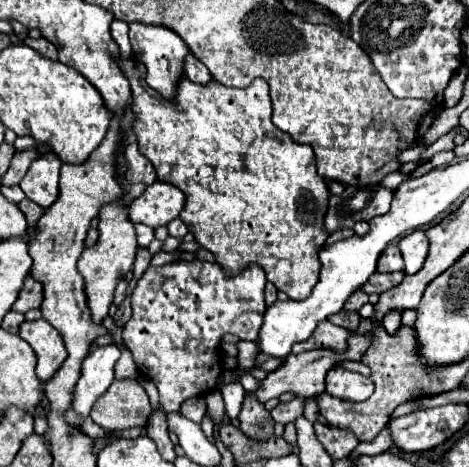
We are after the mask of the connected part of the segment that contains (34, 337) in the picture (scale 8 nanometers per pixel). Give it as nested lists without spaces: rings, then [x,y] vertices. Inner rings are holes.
[[[40,318],[34,322],[28,322],[28,320],[22,322],[20,338],[24,338],[36,352],[36,358],[38,358],[36,376],[42,382],[48,382],[68,356],[62,336],[56,332],[56,328],[52,328],[46,320]]]

